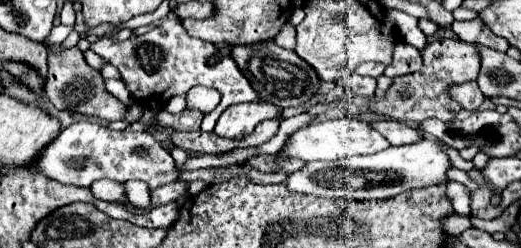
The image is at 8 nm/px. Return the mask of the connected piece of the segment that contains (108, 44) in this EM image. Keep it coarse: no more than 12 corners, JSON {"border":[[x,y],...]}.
{"border":[[189,37],[91,43],[147,109],[197,85],[219,89],[229,105],[261,101],[231,55]]}

